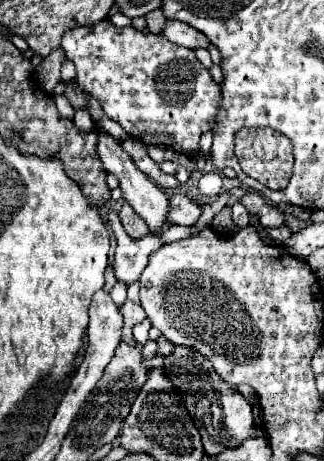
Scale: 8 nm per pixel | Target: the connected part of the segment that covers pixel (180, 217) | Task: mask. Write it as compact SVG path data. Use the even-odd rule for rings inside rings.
M174 194L170 198L170 224L180 224L180 226L194 226L202 214L202 208L196 206L190 198L182 194Z

